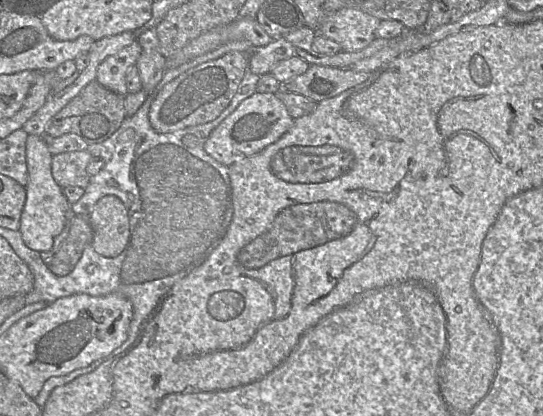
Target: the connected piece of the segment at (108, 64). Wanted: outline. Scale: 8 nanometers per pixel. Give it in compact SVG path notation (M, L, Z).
M135 40L118 53L108 56L98 66L95 80L114 93L125 96L128 93L126 73L131 66L136 65L141 50L140 44Z

